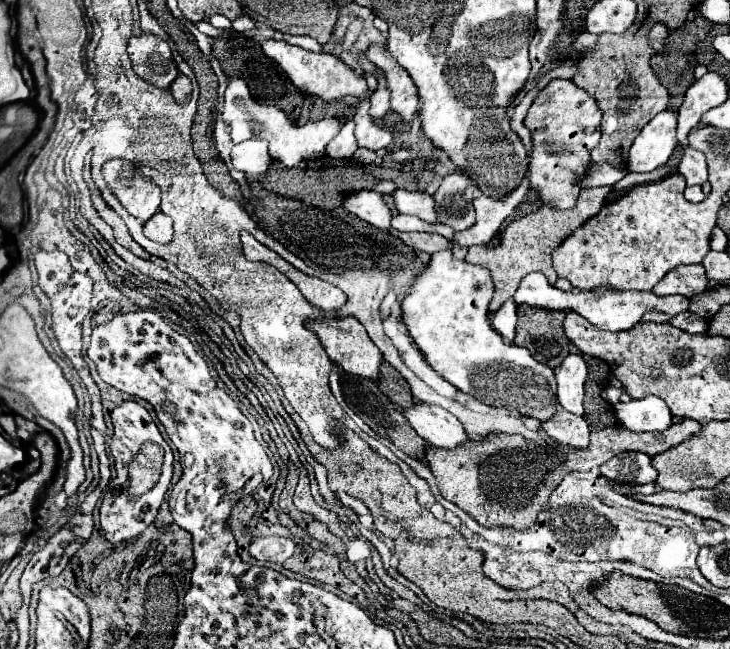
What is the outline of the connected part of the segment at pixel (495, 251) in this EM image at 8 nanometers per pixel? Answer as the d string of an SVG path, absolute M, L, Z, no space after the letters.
M660 166L654 172L628 172L618 184L614 186L600 186L600 188L584 188L582 194L578 196L578 204L576 210L568 210L566 214L558 214L554 210L548 210L548 206L542 206L540 210L536 210L534 214L528 214L524 218L518 218L514 222L508 224L508 228L502 234L502 240L498 246L490 248L490 246L472 246L468 250L466 262L470 264L478 264L482 268L488 268L492 272L492 280L494 280L494 288L496 294L490 302L490 312L496 312L506 300L510 300L520 284L520 280L530 274L530 272L542 272L550 284L556 282L556 272L552 268L552 250L556 246L560 246L576 228L584 226L584 222L588 222L592 216L596 216L604 204L604 198L610 194L610 190L624 190L624 188L632 188L638 184L646 184L646 182L656 182L666 178L668 174L676 172L676 166Z

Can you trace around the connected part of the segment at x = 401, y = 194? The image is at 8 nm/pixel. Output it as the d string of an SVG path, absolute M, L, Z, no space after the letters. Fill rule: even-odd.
M394 190L392 194L394 202L396 202L396 210L400 214L410 214L420 216L426 222L436 222L436 214L434 214L434 196L430 196L428 192L422 190Z

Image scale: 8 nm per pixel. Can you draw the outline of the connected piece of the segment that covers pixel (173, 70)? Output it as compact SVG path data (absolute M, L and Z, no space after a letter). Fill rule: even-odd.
M148 32L130 38L128 54L136 74L156 88L170 88L170 84L180 74L176 62L172 60L172 50L168 42Z

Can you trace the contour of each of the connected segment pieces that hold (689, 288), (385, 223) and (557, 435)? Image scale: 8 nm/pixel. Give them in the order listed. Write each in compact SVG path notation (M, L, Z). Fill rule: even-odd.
M688 264L688 266L678 266L670 270L656 286L654 294L658 296L668 296L668 294L682 294L686 298L692 298L694 294L700 294L708 288L708 278L704 272L702 264Z
M360 190L352 192L342 200L342 208L346 208L350 214L358 216L360 220L372 224L374 228L382 230L392 230L390 226L390 208L382 200L382 194L372 192L372 190Z
M558 410L550 420L542 424L544 432L554 438L558 444L574 446L574 448L586 448L588 446L588 424L582 416L574 416L566 410Z

